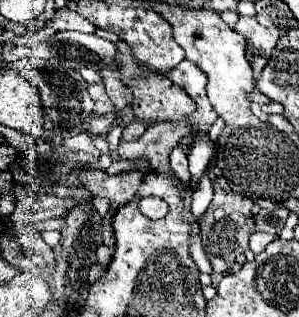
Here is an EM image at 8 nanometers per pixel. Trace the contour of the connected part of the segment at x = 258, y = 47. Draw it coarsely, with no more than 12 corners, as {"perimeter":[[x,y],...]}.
{"perimeter":[[241,17],[235,29],[247,39],[245,55],[259,77],[279,41],[279,29]]}

